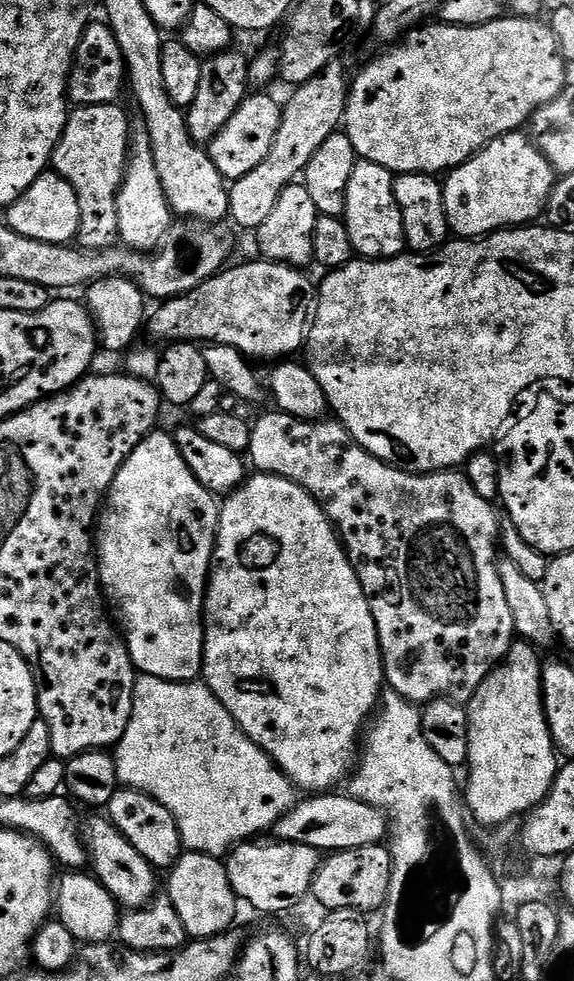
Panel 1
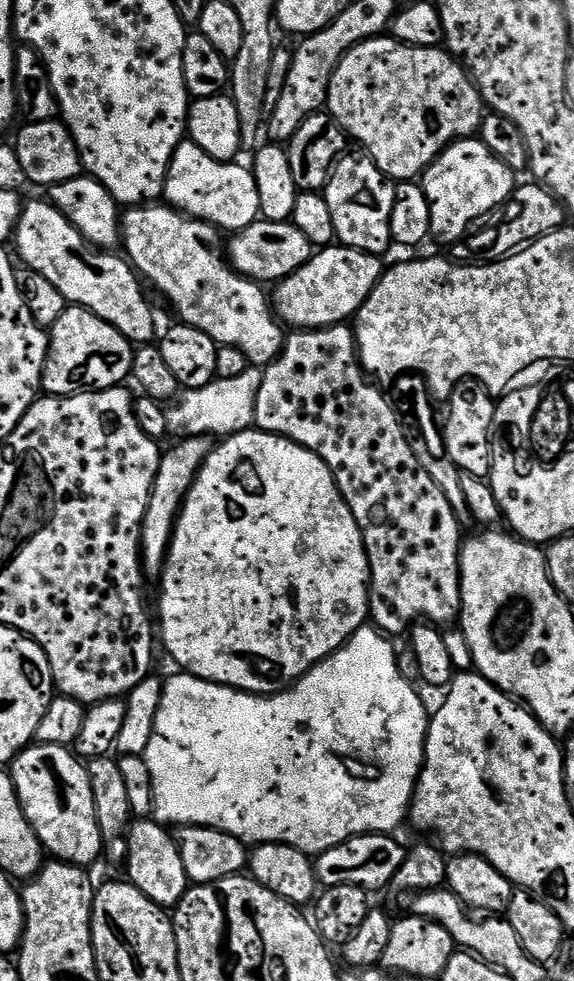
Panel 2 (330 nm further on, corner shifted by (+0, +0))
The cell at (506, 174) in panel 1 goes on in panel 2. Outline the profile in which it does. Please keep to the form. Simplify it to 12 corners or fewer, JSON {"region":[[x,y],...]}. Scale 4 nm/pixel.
{"region":[[479,138],[422,177],[430,236],[451,246],[518,186]]}

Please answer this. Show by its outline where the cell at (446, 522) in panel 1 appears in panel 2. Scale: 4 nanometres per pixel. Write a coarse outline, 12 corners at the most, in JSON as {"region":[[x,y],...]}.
{"region":[[347,323],[293,331],[255,427],[318,454],[371,623],[460,614],[462,526]]}

